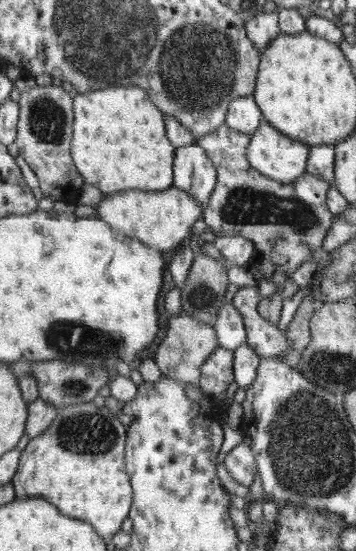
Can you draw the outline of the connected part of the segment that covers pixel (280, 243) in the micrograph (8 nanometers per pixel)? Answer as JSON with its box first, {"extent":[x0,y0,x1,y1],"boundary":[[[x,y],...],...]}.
{"extent":[196,123,334,287],"boundary":[[[226,123],[217,130],[198,138],[196,143],[214,161],[218,172],[218,183],[211,196],[208,207],[203,216],[204,222],[210,229],[210,237],[241,235],[255,243],[255,257],[257,269],[263,272],[266,281],[277,283],[281,287],[285,281],[290,281],[293,273],[300,265],[313,260],[314,249],[320,248],[327,237],[327,230],[333,225],[334,213],[328,207],[327,198],[331,186],[326,180],[313,175],[306,175],[295,182],[282,183],[256,171],[247,160],[247,147],[252,136],[229,127]]]}

